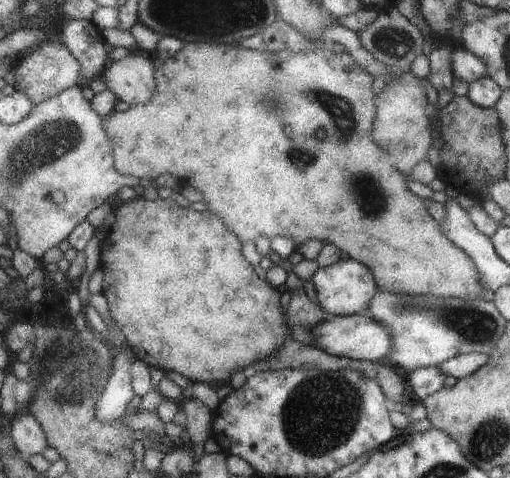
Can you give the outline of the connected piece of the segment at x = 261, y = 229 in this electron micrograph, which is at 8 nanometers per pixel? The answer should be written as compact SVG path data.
M187 43L187 47L183 47L175 57L165 60L164 64L156 69L155 79L157 79L157 93L149 103L131 106L123 112L113 112L105 118L104 129L111 141L116 170L119 170L120 174L138 179L157 179L159 175L171 173L177 179L181 179L181 183L201 189L205 201L209 199L209 209L225 221L225 226L229 225L229 231L242 243L255 241L261 235L265 237L285 235L291 237L293 241L292 250L298 250L299 243L305 239L319 239L324 244L332 244L341 252L347 253L349 258L363 263L369 269L379 291L397 293L397 295L453 297L461 298L463 301L473 301L473 299L492 301L493 291L485 289L477 281L477 271L473 268L473 261L470 261L461 249L445 237L443 231L439 229L439 223L427 213L422 199L407 189L406 177L393 167L387 153L379 149L370 139L371 125L375 117L374 95L371 88L372 79L363 69L359 69L356 65L344 68L338 56L331 50L293 53L285 49L285 51L269 53L269 51L245 49L225 43Z

